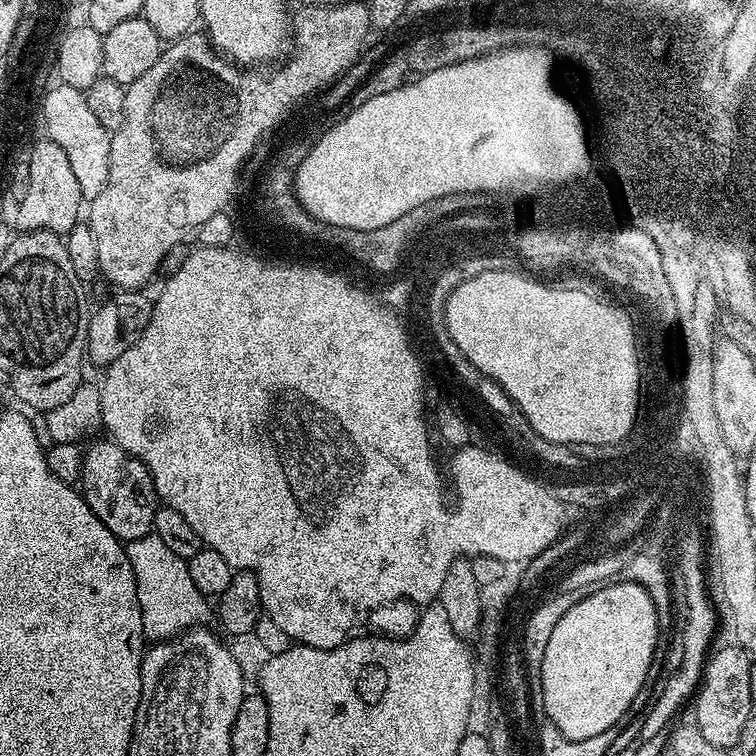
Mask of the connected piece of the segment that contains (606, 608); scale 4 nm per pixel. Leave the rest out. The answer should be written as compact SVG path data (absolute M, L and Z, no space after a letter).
M625 583L612 584L596 593L578 602L576 606L570 607L566 614L559 619L558 624L554 626L554 632L550 635L550 640L546 642L545 657L541 666L541 694L542 702L545 706L545 714L552 720L558 730L571 740L581 740L582 738L594 738L594 734L600 734L602 730L609 730L619 722L626 714L628 707L634 702L634 698L644 688L644 682L648 679L648 672L654 667L652 659L654 658L654 646L656 645L656 636L660 633L658 622L656 621L656 611L654 602L650 602L650 594L640 584Z

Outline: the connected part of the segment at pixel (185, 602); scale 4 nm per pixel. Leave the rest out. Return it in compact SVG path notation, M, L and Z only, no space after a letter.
M154 534L127 541L130 570L134 570L134 586L138 594L138 606L142 610L142 630L145 641L159 642L190 628L207 625L209 601L200 593L190 578L188 561L178 558Z

